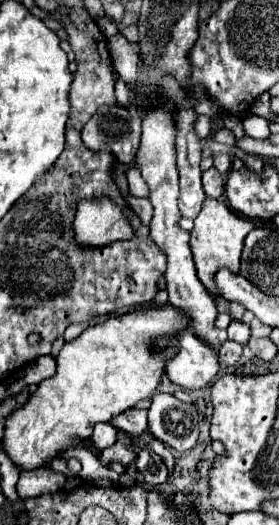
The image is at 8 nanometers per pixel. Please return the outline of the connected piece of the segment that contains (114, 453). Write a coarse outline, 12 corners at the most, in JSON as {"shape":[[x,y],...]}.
{"shape":[[122,430],[100,452],[100,462],[118,462],[124,470],[136,458],[134,440]]}

